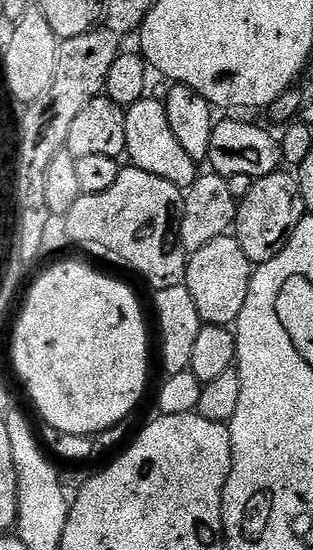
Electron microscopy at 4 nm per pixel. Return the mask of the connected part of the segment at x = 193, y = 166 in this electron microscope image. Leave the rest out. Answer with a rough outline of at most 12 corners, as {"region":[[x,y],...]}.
{"region":[[166,105],[126,107],[130,165],[186,188],[201,170],[181,148]]}

